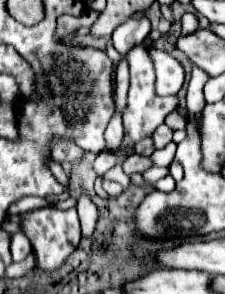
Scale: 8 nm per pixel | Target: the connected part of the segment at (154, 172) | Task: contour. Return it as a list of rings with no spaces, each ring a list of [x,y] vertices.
[[[151,167],[148,170],[146,170],[142,176],[144,180],[146,180],[149,183],[153,183],[155,181],[158,181],[159,179],[164,178],[166,175],[169,174],[169,169],[164,167]]]

